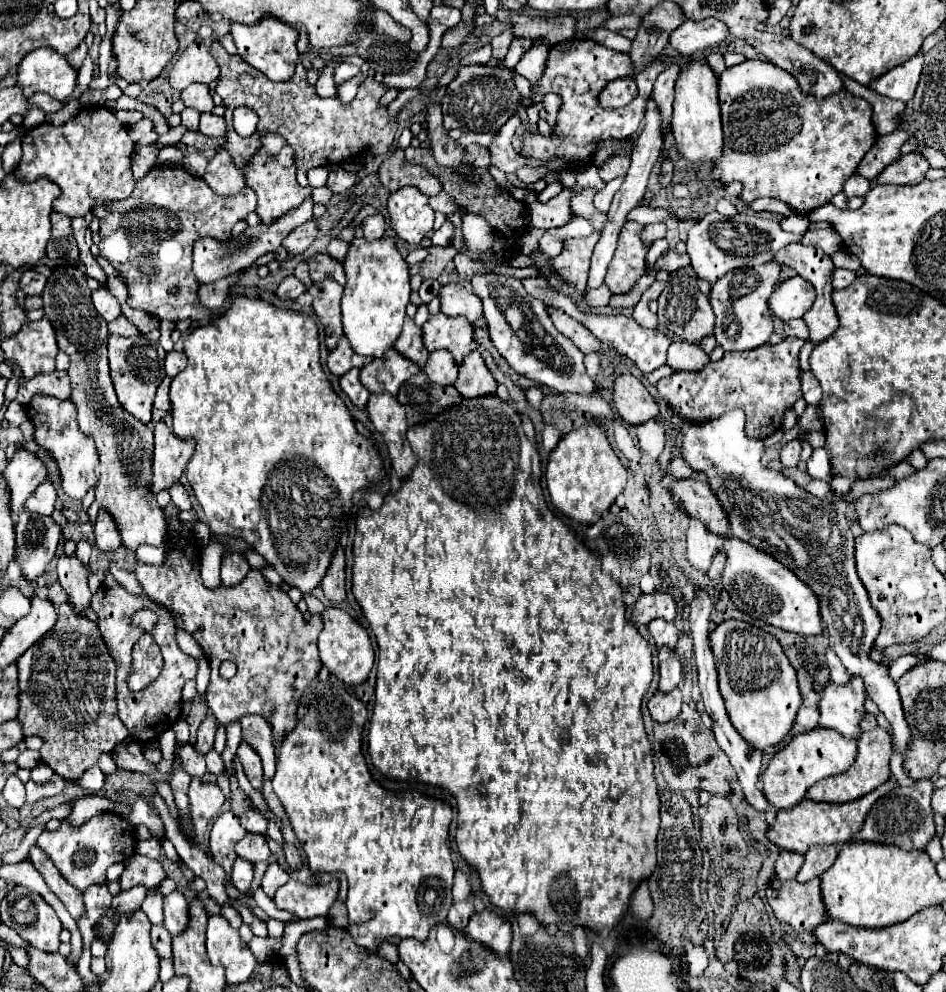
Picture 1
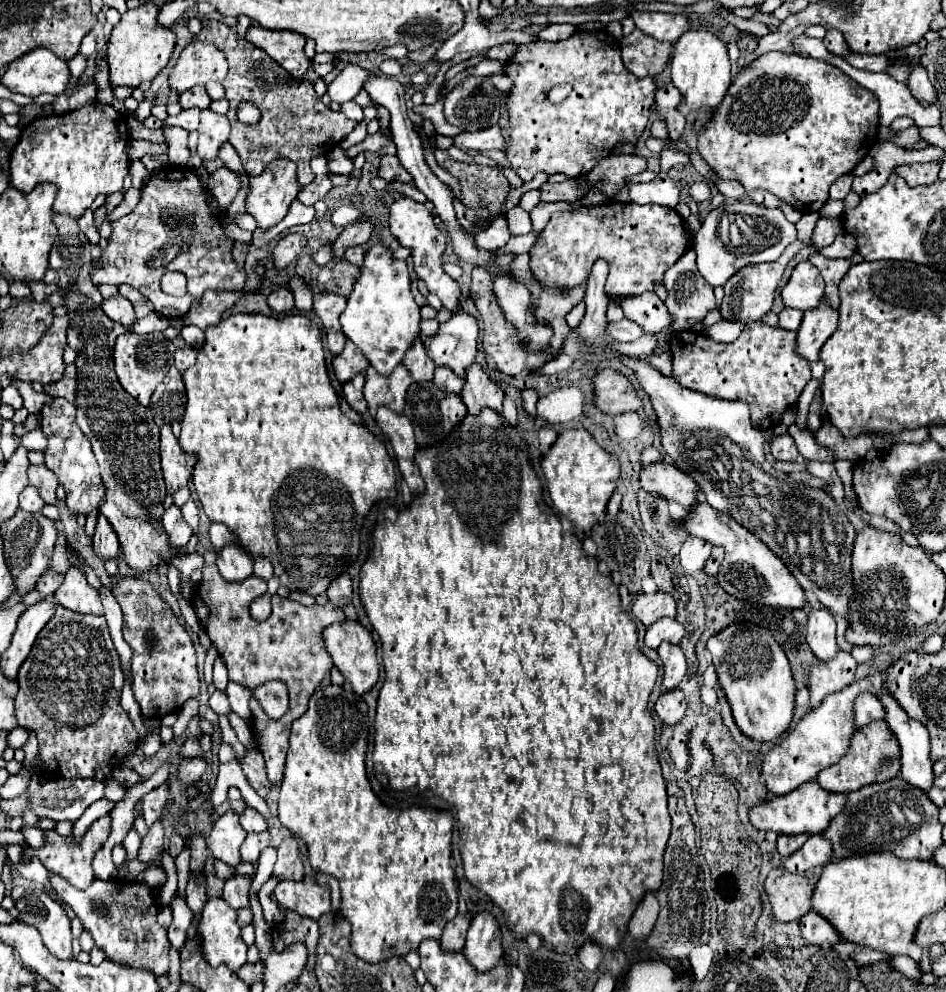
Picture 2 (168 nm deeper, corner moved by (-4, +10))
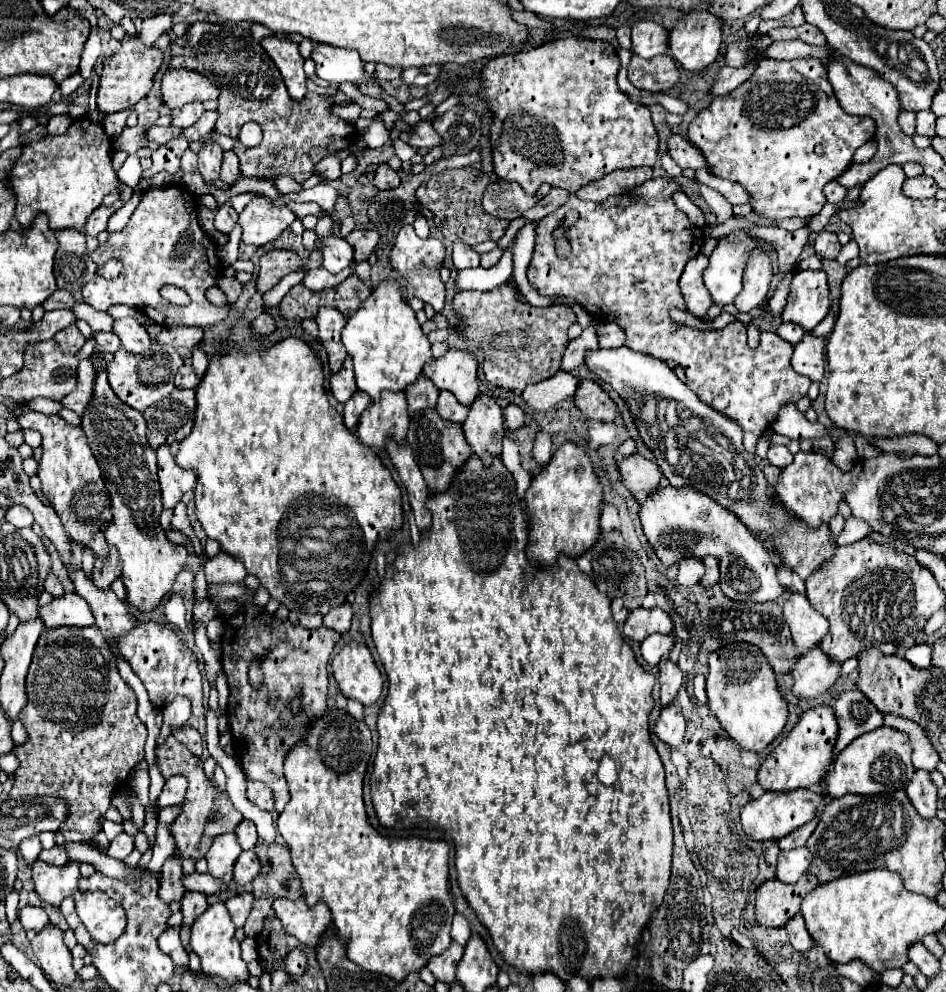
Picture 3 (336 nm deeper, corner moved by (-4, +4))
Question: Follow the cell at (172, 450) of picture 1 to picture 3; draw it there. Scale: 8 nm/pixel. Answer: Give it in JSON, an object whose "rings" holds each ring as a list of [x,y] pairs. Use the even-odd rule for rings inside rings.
{"rings":[[[169,447],[157,449],[157,465],[159,465],[157,475],[161,485],[163,507],[175,507],[181,501],[183,493],[195,487],[195,471],[181,469],[175,463]]]}

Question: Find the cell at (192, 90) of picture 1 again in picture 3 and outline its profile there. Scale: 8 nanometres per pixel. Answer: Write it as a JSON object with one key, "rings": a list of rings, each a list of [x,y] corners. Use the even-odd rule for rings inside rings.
{"rings":[[[189,103],[181,109],[171,111],[171,125],[179,127],[179,129],[191,127],[201,115],[203,115],[203,105],[201,103]]]}

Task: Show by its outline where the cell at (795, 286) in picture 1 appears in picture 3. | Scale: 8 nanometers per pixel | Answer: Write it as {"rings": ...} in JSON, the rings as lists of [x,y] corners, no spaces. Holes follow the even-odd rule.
{"rings":[[[797,269],[791,279],[787,305],[781,313],[781,319],[785,323],[797,323],[805,331],[811,331],[827,317],[829,307],[831,299],[827,275],[823,271]]]}

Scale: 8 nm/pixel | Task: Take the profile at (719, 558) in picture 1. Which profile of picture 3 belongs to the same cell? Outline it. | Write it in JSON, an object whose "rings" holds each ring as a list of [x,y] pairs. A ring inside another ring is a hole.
{"rings":[[[705,557],[701,561],[705,565],[705,575],[701,577],[701,585],[705,589],[709,589],[719,583],[719,565],[717,565],[717,559],[713,559],[713,557]]]}

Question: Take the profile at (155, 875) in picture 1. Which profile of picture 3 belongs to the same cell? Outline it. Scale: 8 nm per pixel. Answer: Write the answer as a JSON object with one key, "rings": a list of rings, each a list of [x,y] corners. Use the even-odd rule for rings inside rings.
{"rings":[[[169,857],[163,865],[163,877],[161,877],[161,889],[159,889],[159,897],[165,903],[179,903],[183,899],[183,895],[187,893],[187,889],[181,883],[181,863],[173,861],[173,857]]]}

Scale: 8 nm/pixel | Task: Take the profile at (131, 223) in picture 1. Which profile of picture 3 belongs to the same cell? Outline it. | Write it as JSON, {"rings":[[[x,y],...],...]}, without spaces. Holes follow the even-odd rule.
{"rings":[[[167,185],[167,189],[143,191],[143,197],[133,211],[127,227],[109,233],[107,243],[103,247],[99,245],[91,253],[91,259],[97,265],[107,263],[109,259],[119,259],[123,263],[123,269],[115,279],[107,281],[101,277],[93,277],[93,281],[83,287],[83,301],[97,311],[107,311],[111,305],[121,303],[141,309],[161,327],[211,327],[215,323],[221,323],[229,315],[227,307],[213,307],[213,303],[205,299],[205,291],[217,283],[217,245],[201,229],[197,221],[195,197],[185,187]],[[163,285],[175,285],[185,289],[191,303],[179,307],[165,301],[159,293]]]}

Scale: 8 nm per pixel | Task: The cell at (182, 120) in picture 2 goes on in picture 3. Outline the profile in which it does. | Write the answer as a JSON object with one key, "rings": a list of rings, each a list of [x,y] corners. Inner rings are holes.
{"rings":[[[167,125],[167,127],[151,127],[147,131],[147,139],[155,141],[157,145],[165,145],[167,141],[171,141],[171,139],[175,139],[179,135],[181,135],[181,129],[173,129],[171,125]]]}

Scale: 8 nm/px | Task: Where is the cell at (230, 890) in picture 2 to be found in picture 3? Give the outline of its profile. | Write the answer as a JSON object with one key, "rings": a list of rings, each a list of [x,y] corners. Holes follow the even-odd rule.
{"rings":[[[251,893],[235,895],[235,897],[231,897],[231,899],[225,901],[235,927],[243,927],[245,925],[245,919],[247,919],[247,915],[251,911],[251,903],[253,903],[253,895]]]}

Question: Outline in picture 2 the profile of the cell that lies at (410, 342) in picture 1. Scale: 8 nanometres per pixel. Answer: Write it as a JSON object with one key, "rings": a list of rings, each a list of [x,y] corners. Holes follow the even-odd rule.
{"rings":[[[421,337],[415,339],[415,341],[413,341],[413,347],[407,349],[403,363],[405,363],[405,367],[409,369],[409,373],[411,373],[411,377],[413,377],[415,381],[421,383],[421,381],[431,381],[431,379],[433,379],[435,363],[427,357]]]}

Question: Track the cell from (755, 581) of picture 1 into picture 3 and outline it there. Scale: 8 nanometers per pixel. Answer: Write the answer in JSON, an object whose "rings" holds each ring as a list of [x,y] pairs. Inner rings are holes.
{"rings":[[[659,487],[647,493],[645,501],[639,503],[639,519],[649,545],[665,567],[679,563],[683,557],[703,559],[711,555],[719,561],[721,589],[727,597],[735,601],[763,603],[783,595],[785,587],[779,585],[775,563],[761,541],[735,513],[721,507],[705,493],[689,487]]]}

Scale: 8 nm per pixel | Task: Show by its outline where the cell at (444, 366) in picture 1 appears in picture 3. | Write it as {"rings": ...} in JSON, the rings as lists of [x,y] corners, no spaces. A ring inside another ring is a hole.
{"rings":[[[439,393],[439,401],[437,401],[437,413],[441,415],[441,419],[445,421],[453,421],[463,425],[469,409],[465,409],[451,393]]]}

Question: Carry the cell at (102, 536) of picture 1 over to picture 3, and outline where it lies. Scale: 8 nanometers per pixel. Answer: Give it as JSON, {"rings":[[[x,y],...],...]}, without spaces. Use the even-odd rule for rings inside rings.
{"rings":[[[109,549],[109,557],[95,561],[95,569],[93,569],[93,583],[99,589],[109,589],[111,583],[115,579],[121,577],[121,561],[117,557],[117,549]]]}

